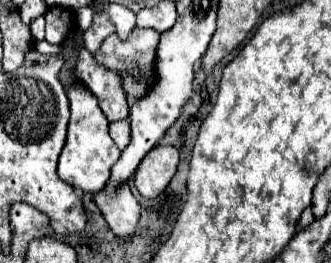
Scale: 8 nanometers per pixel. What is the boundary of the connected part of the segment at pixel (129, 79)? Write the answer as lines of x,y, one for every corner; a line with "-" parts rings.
135,27
127,39
119,39
115,33
109,35
99,51
95,53
95,59
105,65
107,69
113,69
121,75
123,87
127,91
129,103
133,103
137,97
143,97
143,93
153,85
155,81
155,47
159,43
159,33
155,29
139,29

